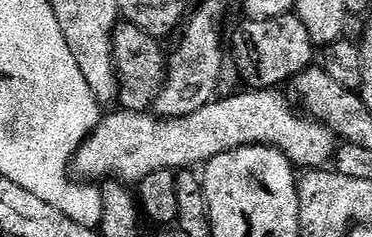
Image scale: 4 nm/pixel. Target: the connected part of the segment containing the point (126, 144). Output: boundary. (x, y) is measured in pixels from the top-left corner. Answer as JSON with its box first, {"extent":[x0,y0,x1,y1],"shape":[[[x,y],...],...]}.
{"extent":[73,89,336,184],"shape":[[[247,89],[245,93],[234,94],[231,98],[215,97],[214,101],[200,108],[200,112],[192,112],[192,116],[179,118],[160,118],[150,112],[111,109],[99,117],[96,128],[74,154],[73,173],[82,180],[117,180],[127,184],[137,184],[144,180],[144,176],[152,176],[152,172],[161,170],[177,172],[187,168],[198,168],[211,162],[216,156],[224,152],[232,152],[241,146],[271,146],[272,149],[279,150],[298,168],[326,168],[331,165],[336,149],[336,135],[324,123],[315,122],[309,116],[300,116],[291,99],[285,93],[278,94],[282,92],[277,89]]]}

